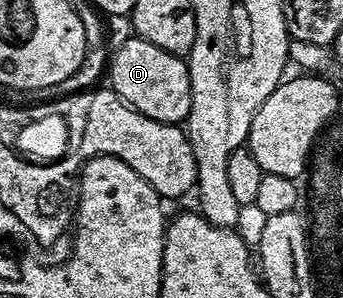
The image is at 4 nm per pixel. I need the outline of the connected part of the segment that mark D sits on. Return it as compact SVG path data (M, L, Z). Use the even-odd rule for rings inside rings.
M130 37L122 48L111 55L111 93L150 120L180 124L190 112L190 72L181 55L171 54L138 37Z

